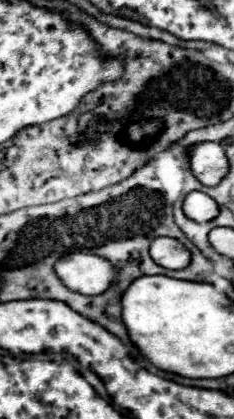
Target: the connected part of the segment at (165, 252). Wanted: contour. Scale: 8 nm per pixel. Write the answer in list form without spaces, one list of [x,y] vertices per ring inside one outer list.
[[[155,238],[149,246],[151,258],[169,270],[181,270],[191,262],[191,254],[173,238]]]

